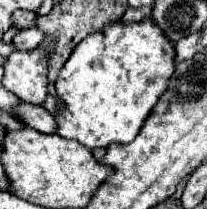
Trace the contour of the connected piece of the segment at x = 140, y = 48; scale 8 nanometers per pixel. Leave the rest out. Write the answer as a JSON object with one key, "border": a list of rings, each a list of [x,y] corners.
{"border":[[[148,19],[140,23],[112,23],[102,31],[92,33],[76,45],[74,53],[66,61],[66,65],[58,73],[56,81],[56,97],[64,107],[56,109],[56,133],[64,139],[74,139],[88,149],[108,147],[110,143],[128,143],[132,141],[148,113],[156,105],[162,91],[166,91],[168,81],[174,73],[174,45],[162,35],[158,27],[154,27]]]}

